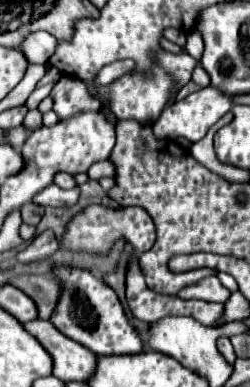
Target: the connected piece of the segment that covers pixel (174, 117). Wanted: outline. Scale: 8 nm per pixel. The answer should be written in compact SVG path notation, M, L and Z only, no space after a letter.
M207 86L201 88L199 92L189 94L183 100L177 100L175 104L167 106L161 116L153 122L153 134L157 134L157 138L187 138L191 142L203 138L207 134L207 130L231 108L231 98L225 96L223 92Z

